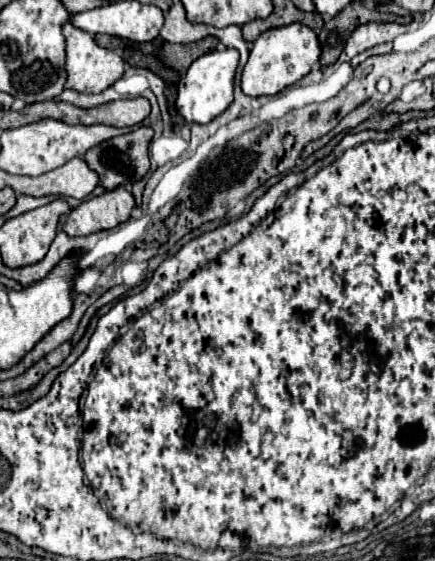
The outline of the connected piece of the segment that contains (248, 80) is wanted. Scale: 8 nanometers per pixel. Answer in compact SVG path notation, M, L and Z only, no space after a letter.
M289 24L281 28L265 30L253 44L249 52L249 60L243 68L241 88L247 96L273 96L285 90L287 86L301 80L311 72L315 64L319 64L321 46L317 34L303 24Z

